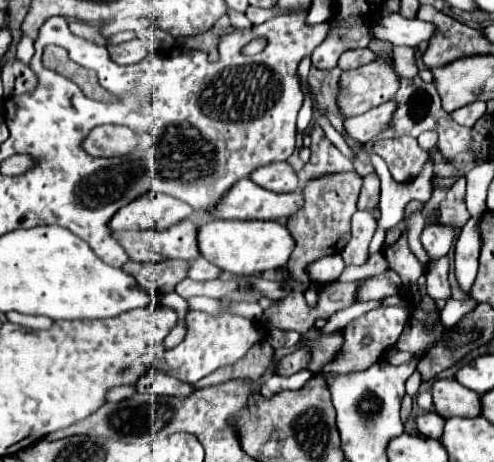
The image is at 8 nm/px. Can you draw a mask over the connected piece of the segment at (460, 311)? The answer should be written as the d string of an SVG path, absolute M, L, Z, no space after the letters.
M467 297L467 299L461 299L461 301L455 301L451 299L443 310L440 312L440 319L445 327L452 327L456 325L460 319L469 313L471 309L475 309L475 299Z

